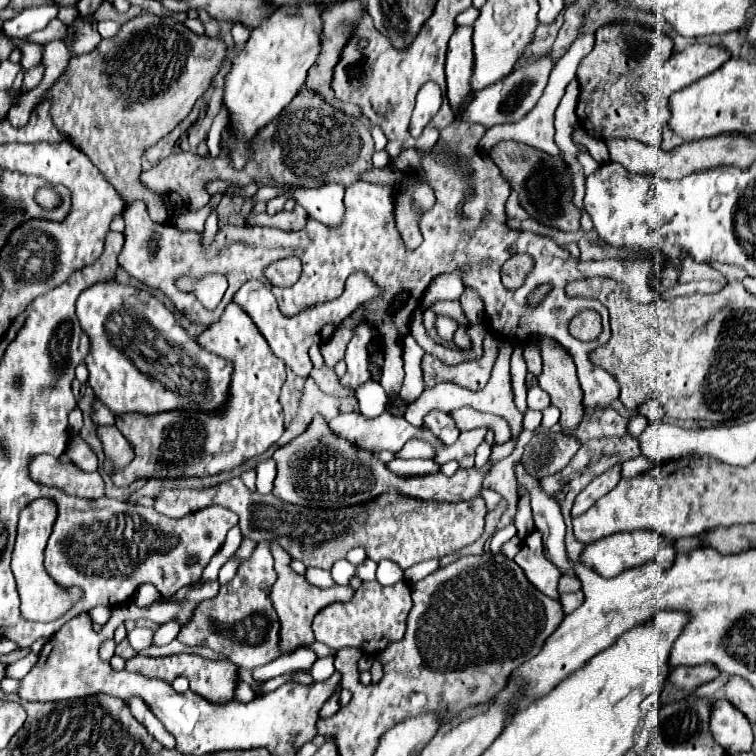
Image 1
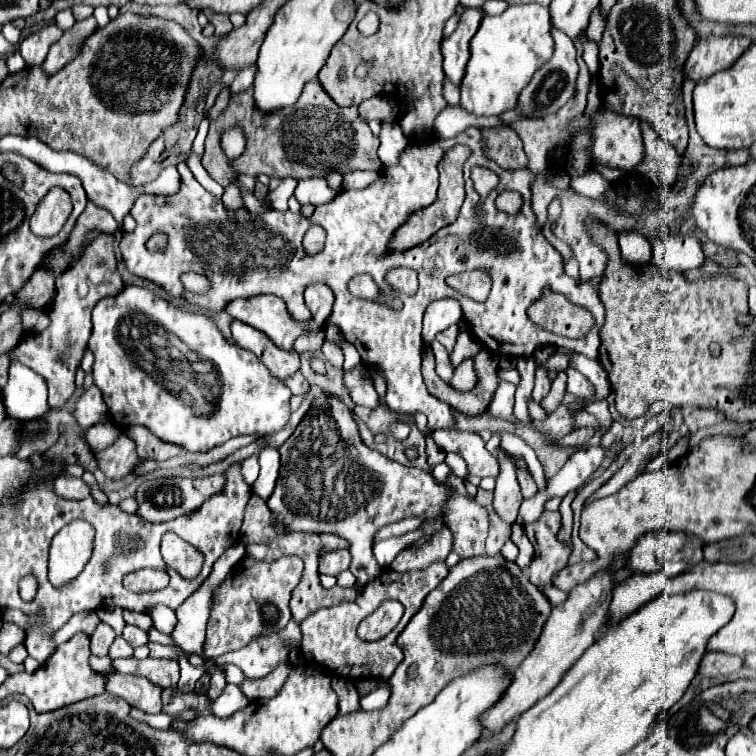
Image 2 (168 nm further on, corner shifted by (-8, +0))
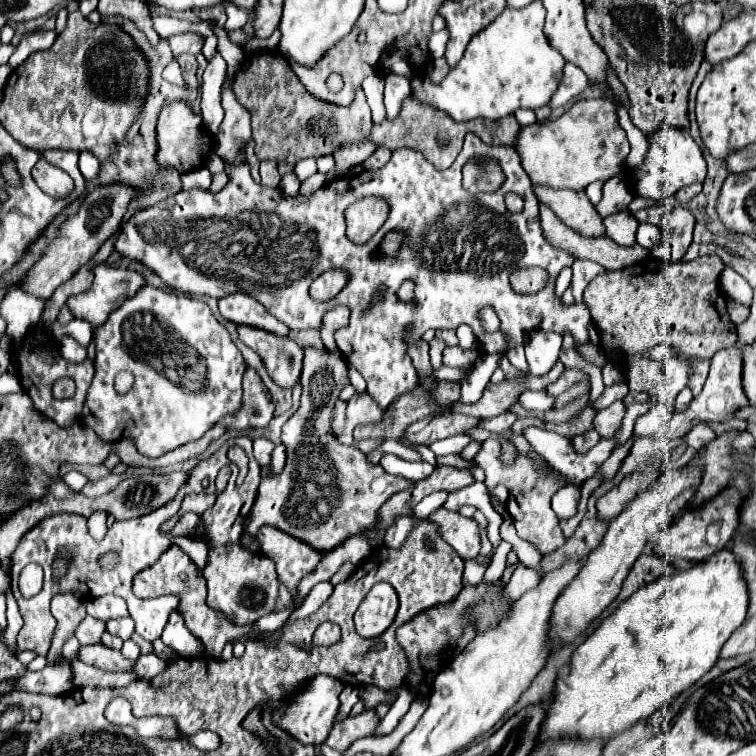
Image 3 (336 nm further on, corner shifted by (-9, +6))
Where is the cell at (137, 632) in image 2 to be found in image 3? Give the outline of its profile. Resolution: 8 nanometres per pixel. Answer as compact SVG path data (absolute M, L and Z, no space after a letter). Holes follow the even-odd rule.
M124 616L124 618L114 618L114 620L108 620L106 622L106 632L122 638L122 640L128 640L134 632L134 620L130 616Z

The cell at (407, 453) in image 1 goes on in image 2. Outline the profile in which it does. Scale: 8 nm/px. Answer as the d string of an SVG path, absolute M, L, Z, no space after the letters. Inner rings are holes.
M445 452L445 460L447 460L447 464L449 464L459 476L467 476L467 466L465 466L465 462L463 462L463 458L461 458L459 454L455 454L455 452Z

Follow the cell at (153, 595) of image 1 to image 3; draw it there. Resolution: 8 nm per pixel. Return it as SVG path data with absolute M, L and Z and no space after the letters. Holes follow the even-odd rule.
M174 612L160 638L168 648L172 648L174 652L178 652L184 658L199 657L204 652L200 642L194 640L194 636L188 632L188 628L184 628L184 622Z

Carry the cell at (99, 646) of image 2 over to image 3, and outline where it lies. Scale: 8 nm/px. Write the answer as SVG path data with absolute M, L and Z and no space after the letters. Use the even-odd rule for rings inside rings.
M86 616L80 626L76 628L74 636L78 638L78 642L84 646L84 644L96 644L100 642L100 636L104 634L104 622L98 620L98 618L92 618L92 616Z

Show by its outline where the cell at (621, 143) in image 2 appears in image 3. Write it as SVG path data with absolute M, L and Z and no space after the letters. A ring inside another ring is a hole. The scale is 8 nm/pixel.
M602 98L580 100L556 120L534 122L526 128L520 128L516 152L532 184L578 192L596 180L606 182L612 176L618 176L630 152L630 144L626 132L616 120L616 104L610 98Z

